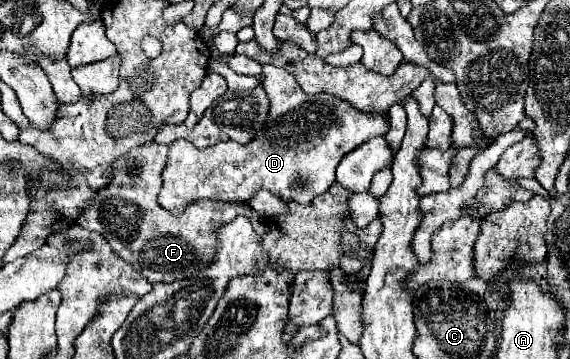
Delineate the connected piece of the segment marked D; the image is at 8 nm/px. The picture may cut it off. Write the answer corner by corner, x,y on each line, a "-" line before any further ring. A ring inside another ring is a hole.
264,66
264,80
262,86
268,94
270,100
270,110
268,118
262,124
260,132
254,136
252,142
248,144
238,144
238,142
220,142
214,144
206,150
194,148
194,144
186,140
176,140
170,150
168,150
168,162
166,168
162,170
162,190
158,194
158,204
168,210
170,214
178,216
184,212
184,208
200,198
210,198
210,200
236,200
236,202
248,202
254,192
260,188
272,192
274,196
282,200
294,200
298,204
310,204
314,196
324,194
332,182
334,182
334,172
338,162
342,160
344,154
350,150
358,148
360,144
368,142
370,138
384,136
388,132
388,120
382,116
364,116
364,112
358,112
350,108
344,100
338,100
330,94
304,94
290,76
290,72
276,68
276,66

